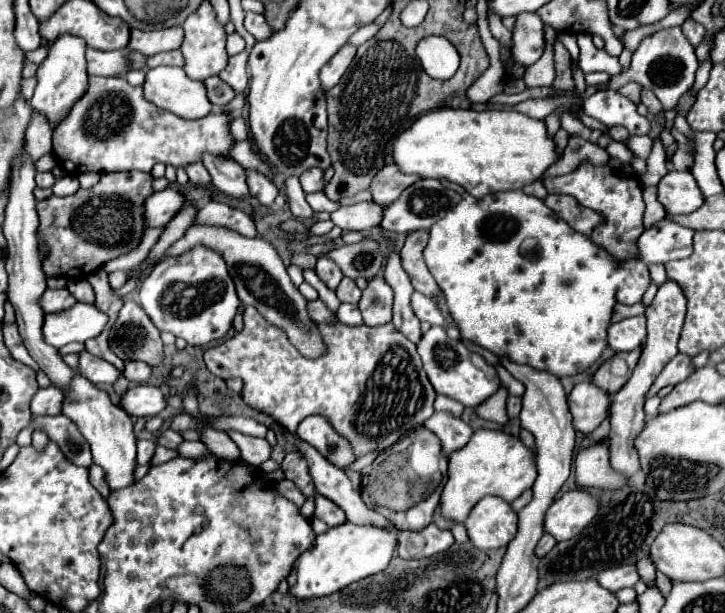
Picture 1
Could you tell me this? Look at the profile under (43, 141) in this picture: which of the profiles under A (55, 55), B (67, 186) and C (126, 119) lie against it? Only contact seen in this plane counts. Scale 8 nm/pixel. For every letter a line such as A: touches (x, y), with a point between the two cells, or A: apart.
A: touches (44, 118)
B: apart
C: touches (51, 140)

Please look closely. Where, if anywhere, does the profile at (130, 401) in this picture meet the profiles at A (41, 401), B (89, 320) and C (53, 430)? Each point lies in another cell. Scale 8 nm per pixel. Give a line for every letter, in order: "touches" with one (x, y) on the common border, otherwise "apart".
A: apart
B: apart
C: apart

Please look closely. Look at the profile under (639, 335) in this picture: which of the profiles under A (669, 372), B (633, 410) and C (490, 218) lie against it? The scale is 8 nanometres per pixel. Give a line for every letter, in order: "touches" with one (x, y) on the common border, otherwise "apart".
A: apart
B: touches (646, 330)
C: touches (607, 334)

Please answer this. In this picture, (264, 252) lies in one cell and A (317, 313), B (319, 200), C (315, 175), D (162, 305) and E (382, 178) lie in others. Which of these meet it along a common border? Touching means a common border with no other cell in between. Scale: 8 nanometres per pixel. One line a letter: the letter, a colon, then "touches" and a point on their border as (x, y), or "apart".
A: touches (307, 312)
B: apart
C: apart
D: touches (222, 260)
E: apart

